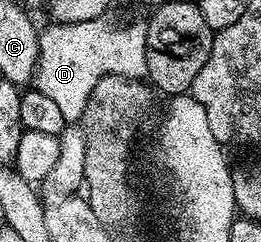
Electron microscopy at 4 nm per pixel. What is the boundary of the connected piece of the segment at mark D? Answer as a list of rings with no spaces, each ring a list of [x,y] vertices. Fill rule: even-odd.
[[[100,20],[98,22],[73,22],[70,24],[51,24],[51,27],[46,31],[45,29],[39,35],[39,64],[35,71],[33,79],[34,89],[45,92],[45,96],[49,96],[61,107],[61,113],[65,115],[65,120],[69,124],[75,124],[80,121],[85,112],[85,104],[89,100],[89,96],[93,92],[93,88],[97,88],[97,82],[102,77],[109,76],[123,76],[125,78],[138,78],[140,80],[147,78],[147,28],[142,21],[131,22],[127,27],[114,26],[113,23],[107,22],[108,20]]]

